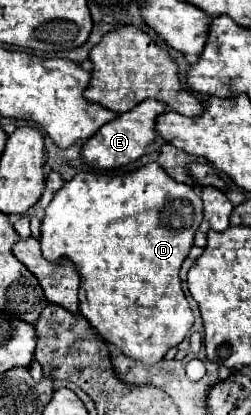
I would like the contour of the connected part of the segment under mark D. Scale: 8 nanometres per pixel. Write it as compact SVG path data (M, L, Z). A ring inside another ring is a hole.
M149 163L141 169L135 169L135 171L129 171L129 173L121 173L121 175L107 175L107 173L77 173L71 181L67 181L53 197L53 201L47 205L45 209L45 217L43 217L43 225L41 225L41 237L39 237L39 243L41 243L41 251L45 255L45 259L49 261L57 261L59 257L67 257L75 263L77 271L79 271L79 277L81 277L81 287L79 287L79 309L83 313L83 317L97 329L97 333L113 343L115 347L119 347L127 357L135 359L135 361L141 361L145 365L155 365L157 361L161 361L165 357L165 353L179 345L191 325L193 325L193 311L189 307L189 301L181 289L181 279L179 279L179 269L181 269L181 263L185 261L191 245L193 245L193 235L195 235L195 229L201 225L201 219L203 219L203 203L201 203L201 197L193 191L191 185L185 185L185 183L177 183L173 177L169 177L157 163Z

